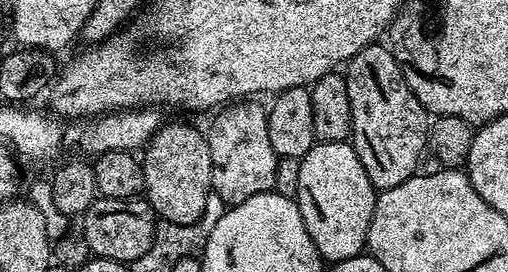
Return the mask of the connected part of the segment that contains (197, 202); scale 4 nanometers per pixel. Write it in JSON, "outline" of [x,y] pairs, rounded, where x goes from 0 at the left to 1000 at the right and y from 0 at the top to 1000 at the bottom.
{"outline":[[[327,449],[280,559],[278,596],[285,728],[315,809],[372,827],[396,798],[404,739],[419,710],[411,533],[398,478],[368,452]]]}

